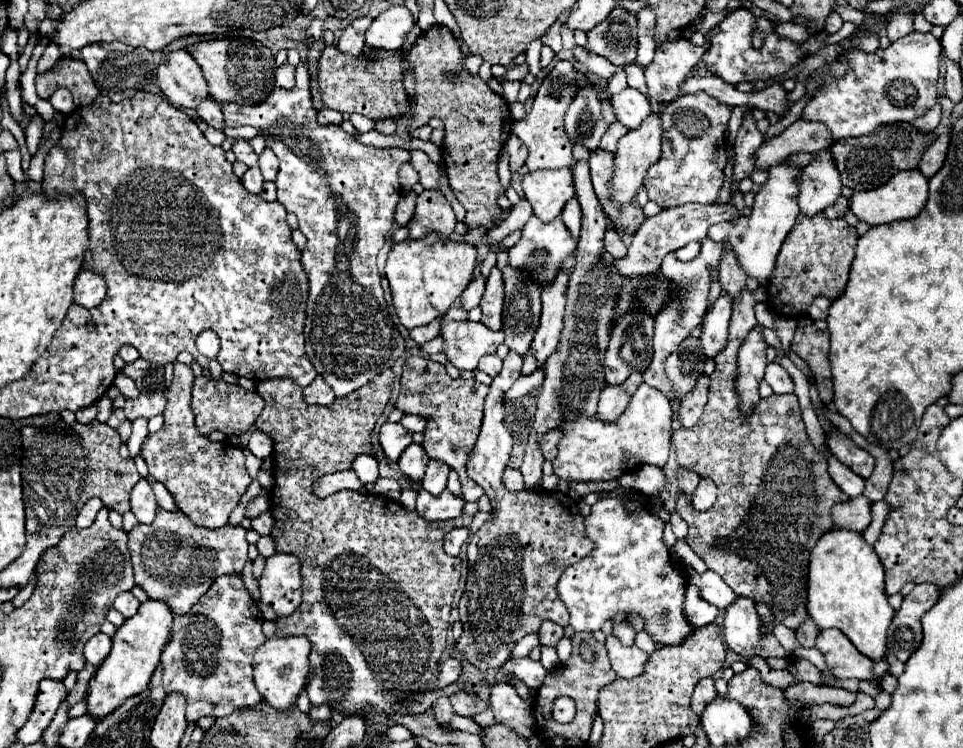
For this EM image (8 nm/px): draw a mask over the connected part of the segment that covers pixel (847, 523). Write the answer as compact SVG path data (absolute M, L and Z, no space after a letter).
M866 496L852 498L848 502L840 502L832 508L834 528L838 530L856 530L864 532L870 524L870 500Z

